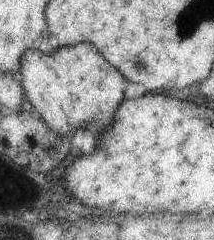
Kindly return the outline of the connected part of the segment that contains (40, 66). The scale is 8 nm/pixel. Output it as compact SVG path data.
M77 43L71 47L56 45L55 51L50 53L44 53L41 50L27 50L21 55L21 61L19 61L18 78L27 100L54 132L67 135L71 131L75 132L81 127L87 127L96 139L101 137L105 129L113 125L113 113L124 100L125 85L127 85L127 79L115 67L111 67L91 43Z

